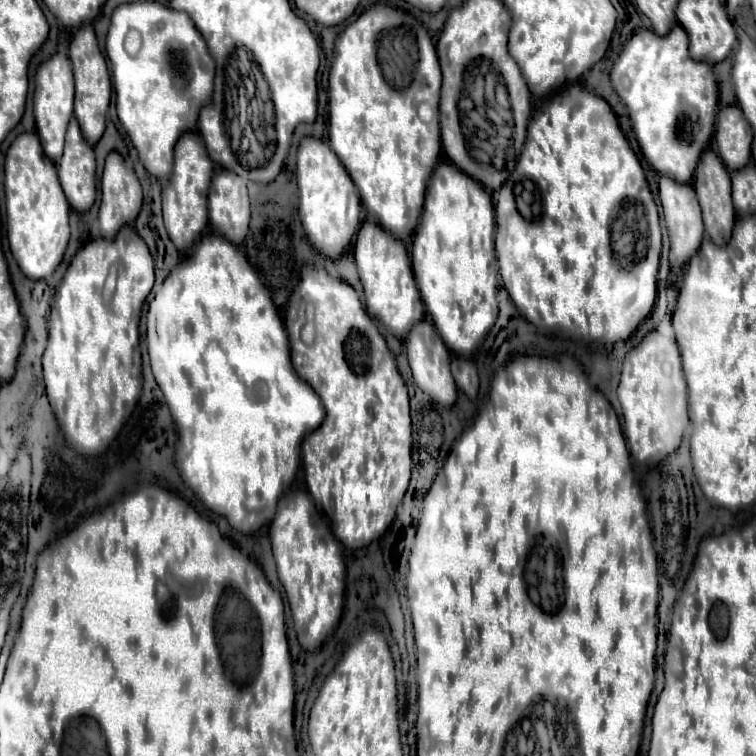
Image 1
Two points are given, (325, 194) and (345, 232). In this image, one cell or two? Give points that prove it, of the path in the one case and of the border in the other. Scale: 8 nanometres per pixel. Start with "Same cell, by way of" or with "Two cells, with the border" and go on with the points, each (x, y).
Same cell, by way of (321, 205), (340, 214)

